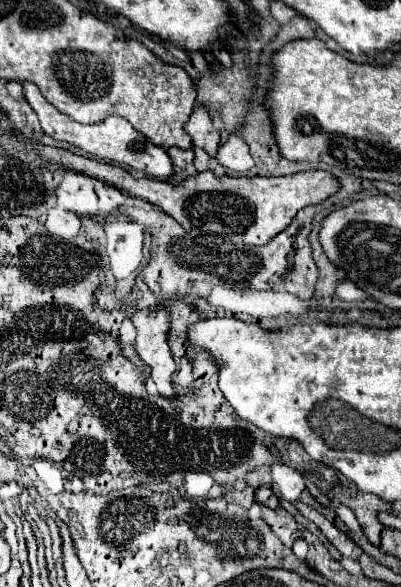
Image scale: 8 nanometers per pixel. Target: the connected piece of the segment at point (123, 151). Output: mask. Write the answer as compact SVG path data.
M24 83L24 91L26 91L26 101L32 105L32 109L36 111L38 119L40 119L40 125L42 125L42 131L46 135L50 135L52 139L56 141L66 141L74 147L80 147L82 151L86 153L92 153L92 155L98 155L100 159L108 159L108 161L120 161L120 165L126 165L126 167L132 167L132 169L138 169L138 171L144 171L148 177L156 177L156 179L170 179L172 173L174 173L174 165L168 157L168 153L162 149L162 147L156 147L154 143L150 145L148 139L144 139L144 135L140 135L136 129L132 129L122 117L108 117L106 121L102 123L96 123L96 125L82 125L82 123L76 123L74 119L70 119L68 115L60 113L56 107L52 107L44 95L40 93L40 89L34 85L34 83Z

